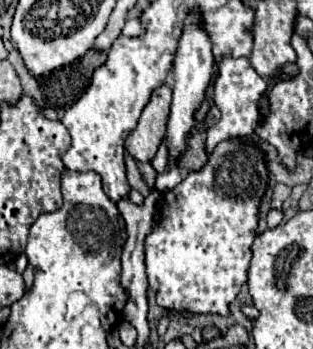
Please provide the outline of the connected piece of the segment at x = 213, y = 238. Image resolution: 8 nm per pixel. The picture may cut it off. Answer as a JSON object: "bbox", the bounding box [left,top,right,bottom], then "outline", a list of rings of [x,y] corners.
{"bbox":[145,139,269,315],"outline":[[[227,139],[213,149],[201,171],[191,171],[179,185],[163,195],[157,227],[145,239],[145,269],[149,287],[157,291],[157,305],[169,311],[185,309],[191,313],[231,315],[231,303],[235,301],[241,285],[247,281],[251,243],[257,237],[259,205],[267,191],[267,183],[269,171],[263,151],[255,143]]]}

